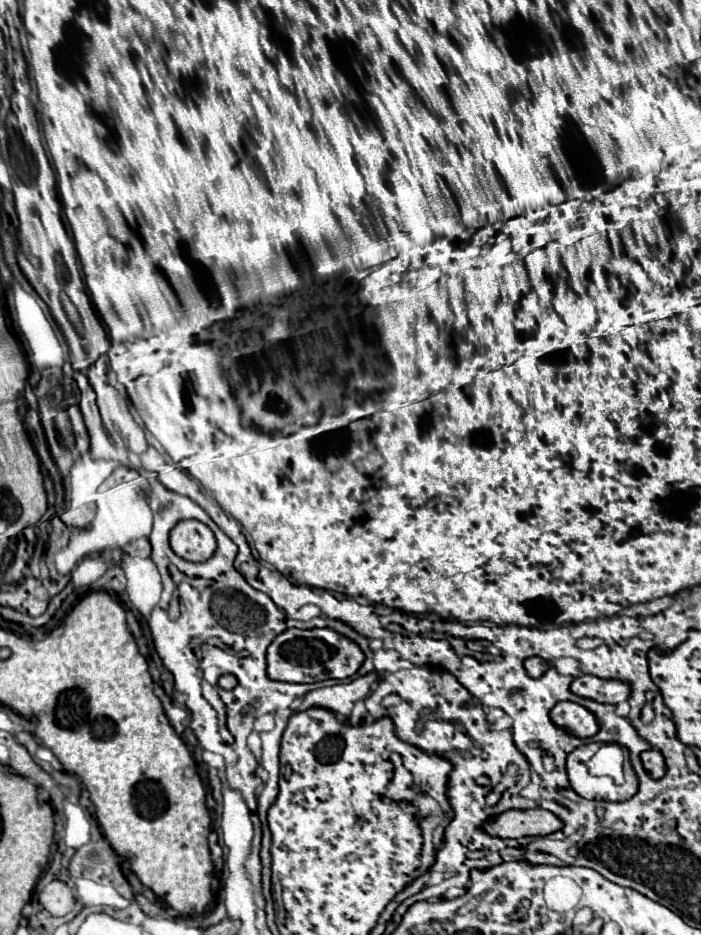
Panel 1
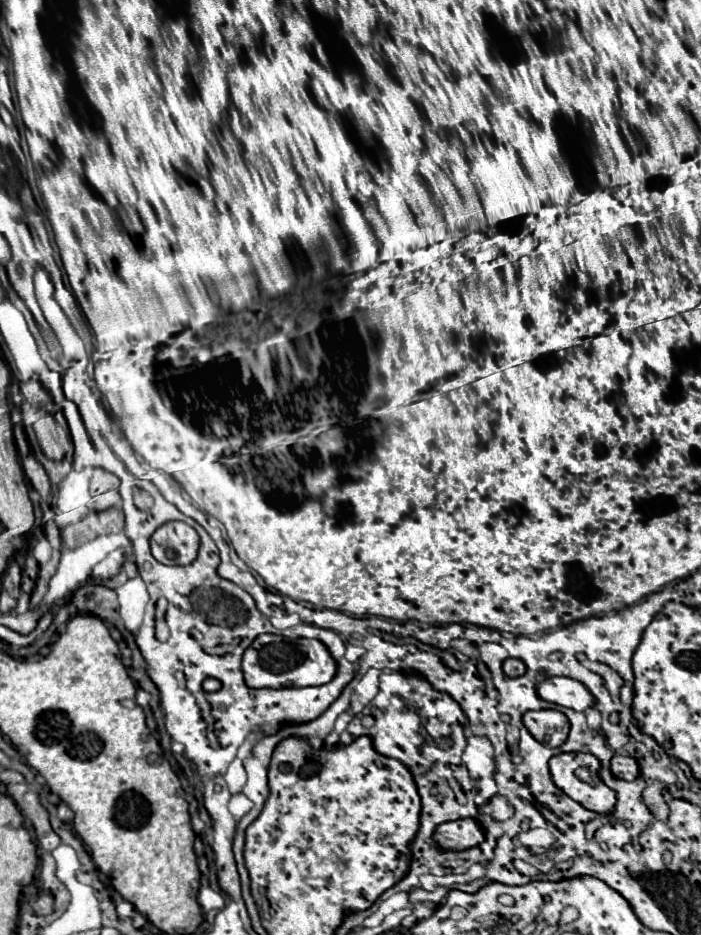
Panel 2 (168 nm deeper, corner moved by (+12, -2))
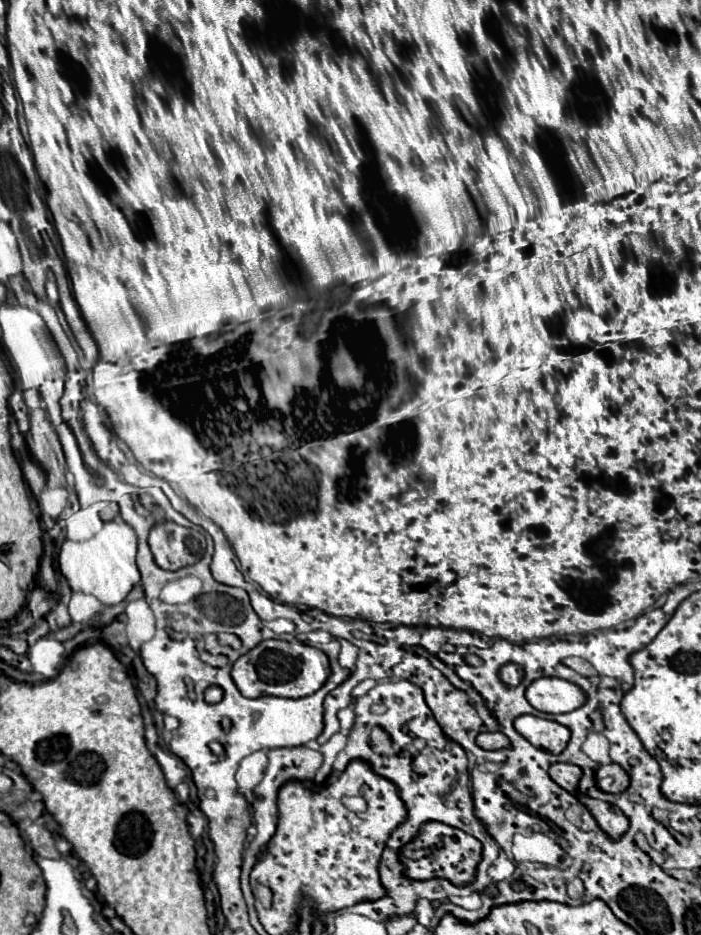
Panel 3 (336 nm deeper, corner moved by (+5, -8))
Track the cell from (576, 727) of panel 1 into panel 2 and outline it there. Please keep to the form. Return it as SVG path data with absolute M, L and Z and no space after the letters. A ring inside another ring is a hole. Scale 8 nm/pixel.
M540 709L540 711L528 711L522 717L526 729L532 733L532 737L544 745L560 747L568 739L568 717L556 709Z

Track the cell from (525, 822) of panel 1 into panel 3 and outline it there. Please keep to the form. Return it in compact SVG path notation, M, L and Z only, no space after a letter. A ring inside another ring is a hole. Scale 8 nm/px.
M439 821L423 823L419 827L419 833L407 845L403 845L403 849L399 849L399 863L403 865L403 873L405 877L415 881L439 877L451 881L457 887L463 887L475 881L479 861L481 861L481 843L473 835Z

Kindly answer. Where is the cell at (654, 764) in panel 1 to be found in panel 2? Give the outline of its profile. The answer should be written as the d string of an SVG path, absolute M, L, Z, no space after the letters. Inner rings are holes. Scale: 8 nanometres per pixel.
M614 755L612 757L612 773L620 779L634 781L640 777L640 763L630 755Z

